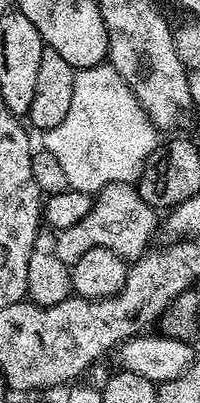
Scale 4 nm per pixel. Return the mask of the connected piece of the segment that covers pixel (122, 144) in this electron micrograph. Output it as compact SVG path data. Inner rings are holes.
M109 63L77 70L74 102L64 123L45 130L41 144L60 163L67 186L96 195L114 181L137 182L152 151L159 148L159 130L146 119L128 83Z

